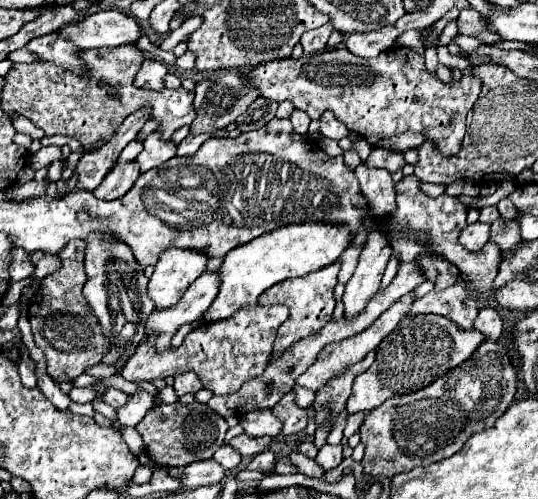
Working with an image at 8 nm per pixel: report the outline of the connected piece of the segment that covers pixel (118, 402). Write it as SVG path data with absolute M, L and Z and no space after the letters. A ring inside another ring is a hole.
M109 389L109 391L105 393L105 403L111 405L111 407L115 407L115 409L123 407L127 401L129 401L129 395L125 395L125 393L119 391L119 389Z

